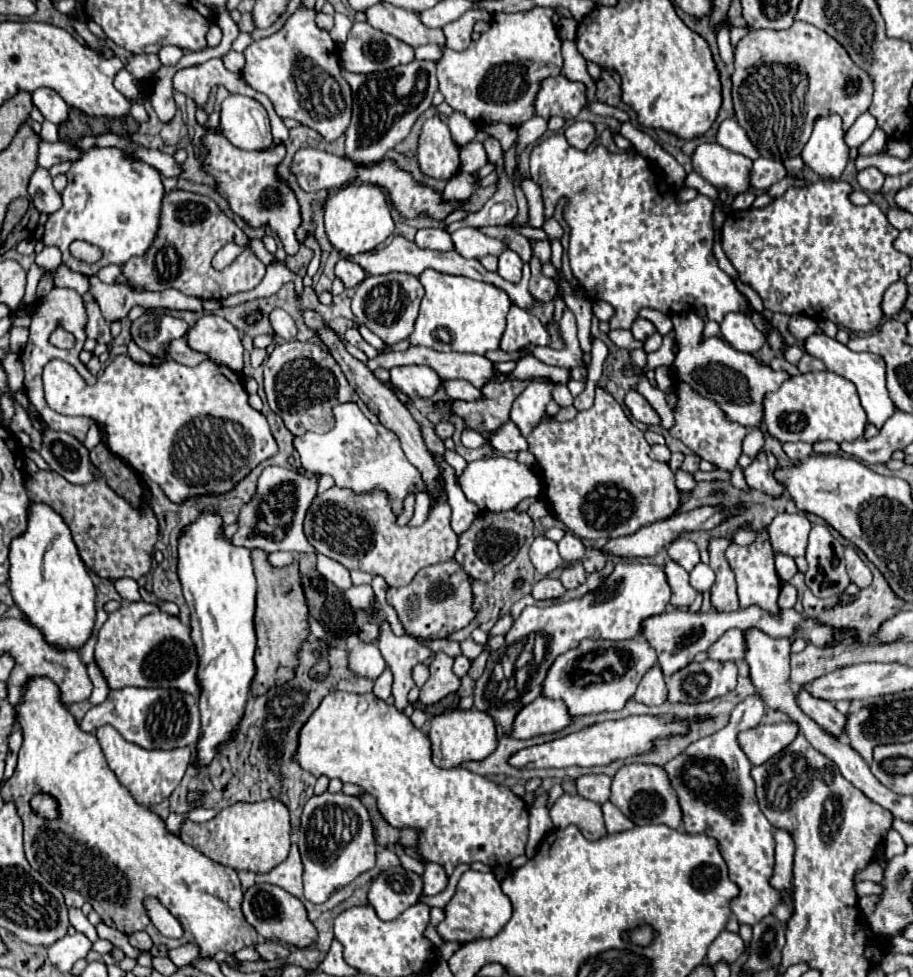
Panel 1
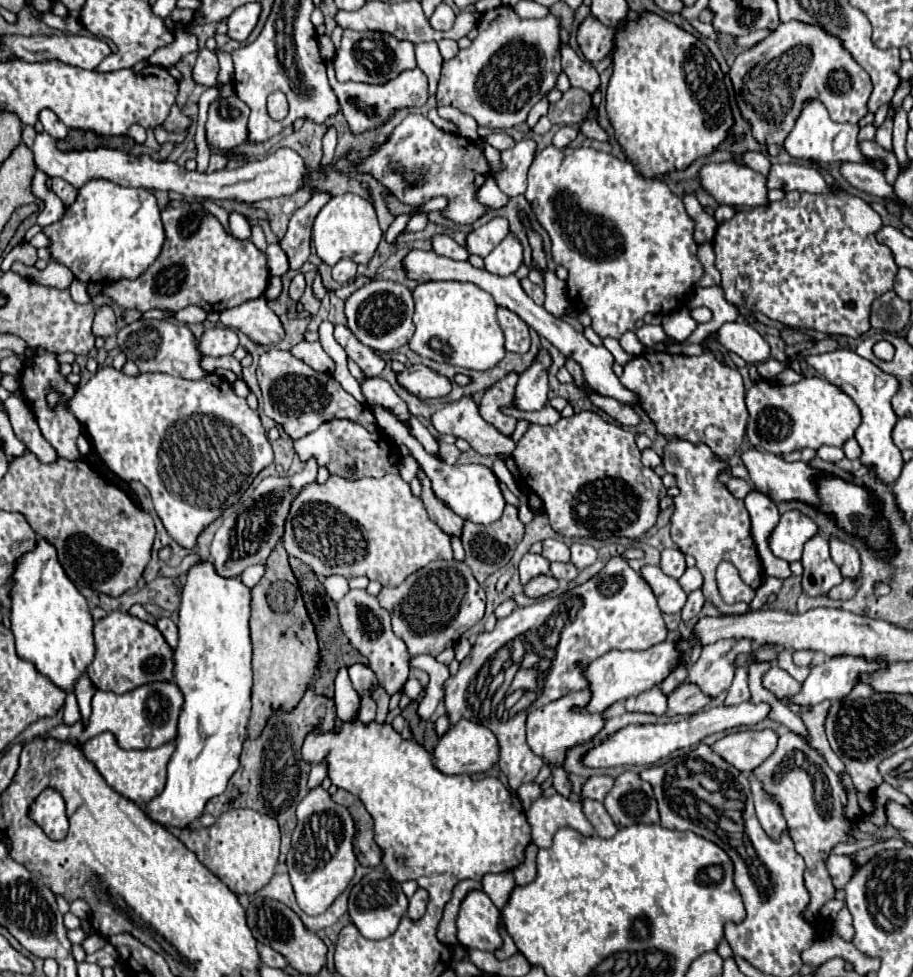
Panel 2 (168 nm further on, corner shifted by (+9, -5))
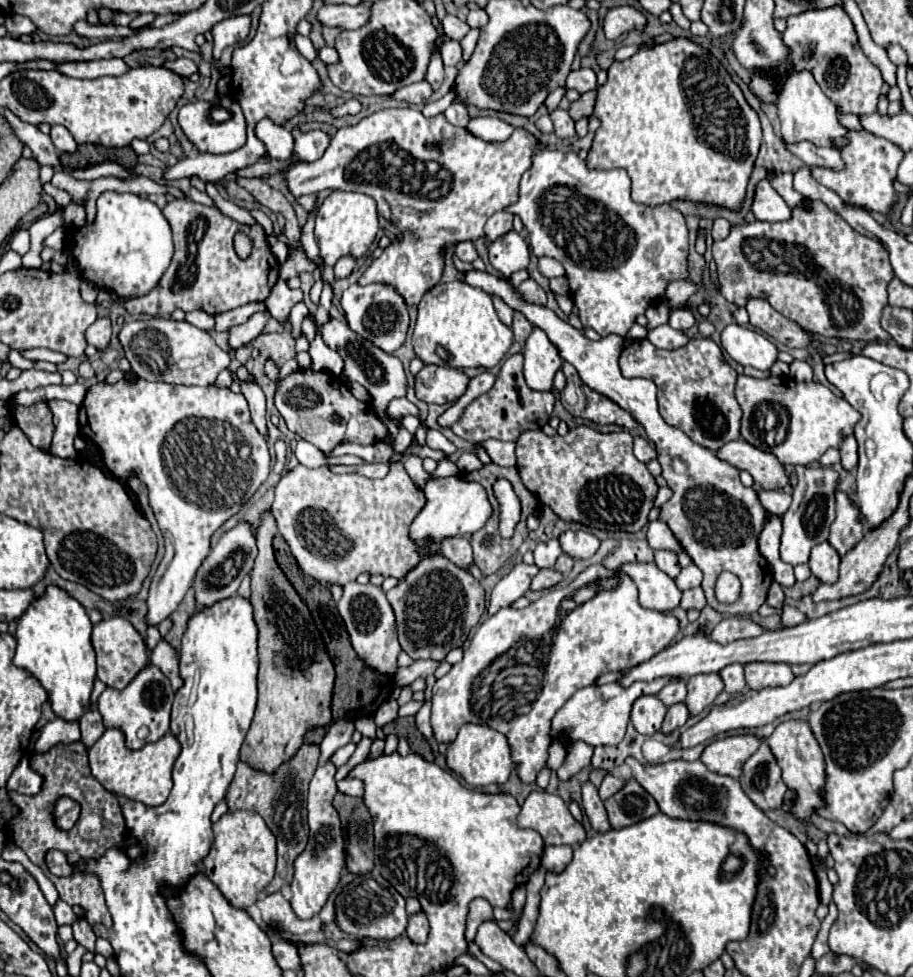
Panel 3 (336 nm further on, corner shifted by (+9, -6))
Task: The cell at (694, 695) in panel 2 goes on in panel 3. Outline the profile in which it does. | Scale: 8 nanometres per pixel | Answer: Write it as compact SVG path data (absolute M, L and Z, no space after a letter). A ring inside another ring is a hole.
M674 704L668 708L666 712L666 718L664 718L664 724L662 724L662 734L670 734L674 732L676 728L684 726L688 720L688 712L686 712L686 704Z

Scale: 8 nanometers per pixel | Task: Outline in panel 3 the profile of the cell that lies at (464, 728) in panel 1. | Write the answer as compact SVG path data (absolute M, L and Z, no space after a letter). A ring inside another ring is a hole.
M464 724L460 728L456 740L448 746L446 762L470 786L478 786L478 788L488 784L504 784L510 778L510 774L516 770L516 762L512 760L512 752L506 736L482 724Z

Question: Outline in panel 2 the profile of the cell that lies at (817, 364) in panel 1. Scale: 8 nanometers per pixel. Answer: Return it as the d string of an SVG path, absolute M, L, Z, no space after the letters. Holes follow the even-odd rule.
M768 359L768 361L762 361L756 365L758 367L758 373L764 377L764 379L774 379L778 373L786 371L788 369L788 363L784 361L776 361L776 359Z

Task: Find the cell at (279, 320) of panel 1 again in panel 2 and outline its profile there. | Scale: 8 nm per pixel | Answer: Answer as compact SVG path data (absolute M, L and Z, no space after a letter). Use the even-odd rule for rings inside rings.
M266 297L246 301L238 307L220 313L224 327L238 329L258 345L276 345L284 339L286 331L278 315L268 307Z

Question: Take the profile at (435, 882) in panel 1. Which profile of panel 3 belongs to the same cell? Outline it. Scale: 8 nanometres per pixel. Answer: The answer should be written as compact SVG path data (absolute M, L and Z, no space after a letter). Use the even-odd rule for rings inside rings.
M424 912L410 916L408 928L406 928L406 936L408 936L414 944L424 944L426 938L428 938L428 930L430 930L430 924L428 924L428 918L424 916Z

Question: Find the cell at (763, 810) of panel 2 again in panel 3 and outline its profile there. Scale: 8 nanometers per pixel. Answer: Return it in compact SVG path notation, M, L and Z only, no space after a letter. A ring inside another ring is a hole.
M762 740L758 752L744 762L738 782L758 808L768 810L782 806L786 784L782 782L782 770L766 740Z

